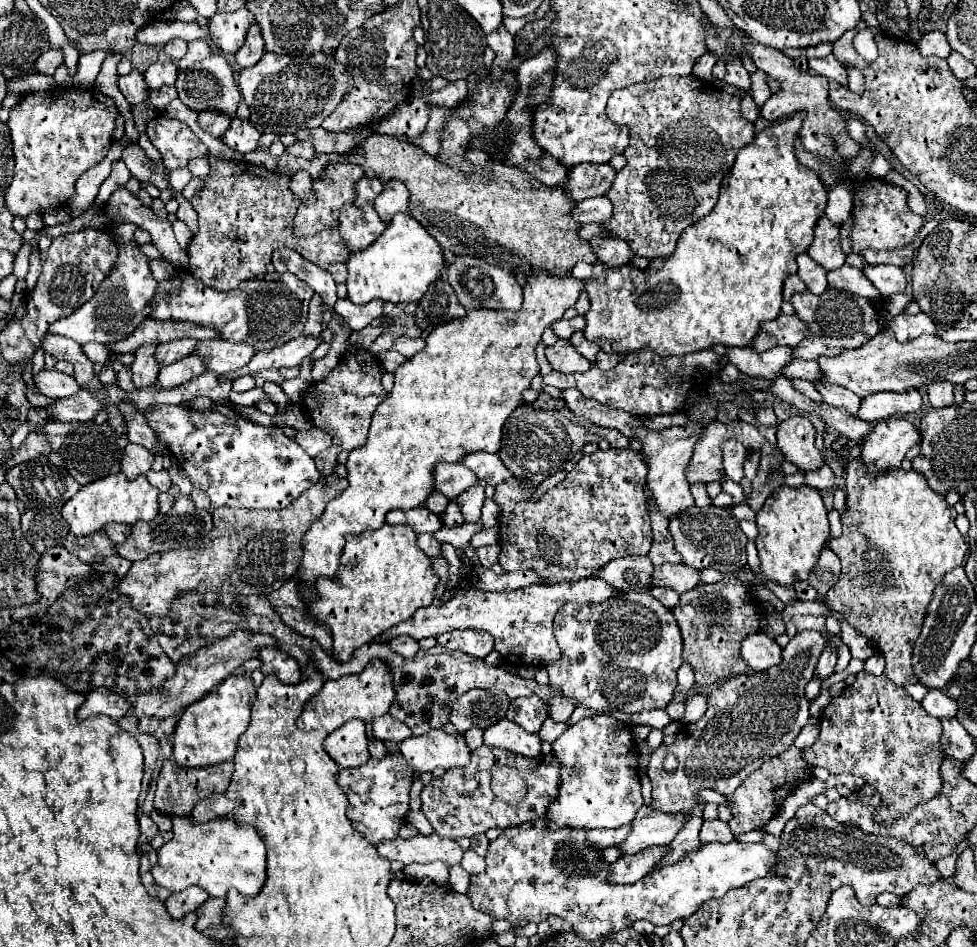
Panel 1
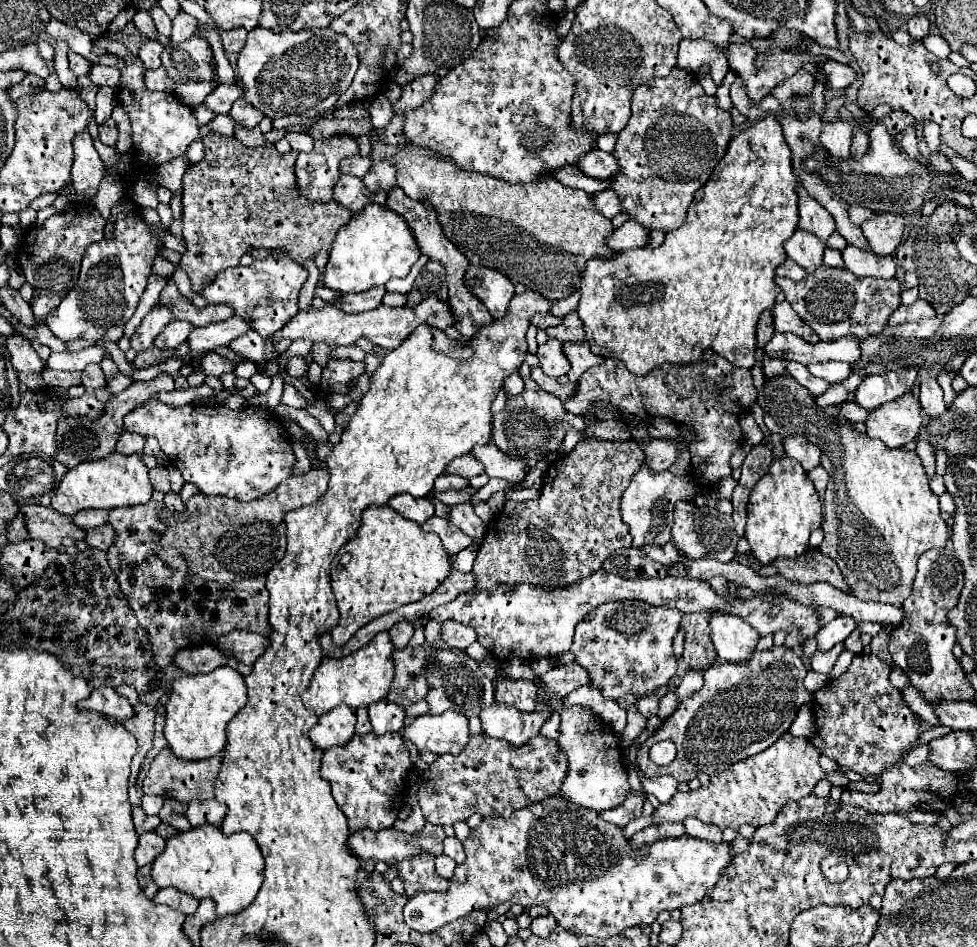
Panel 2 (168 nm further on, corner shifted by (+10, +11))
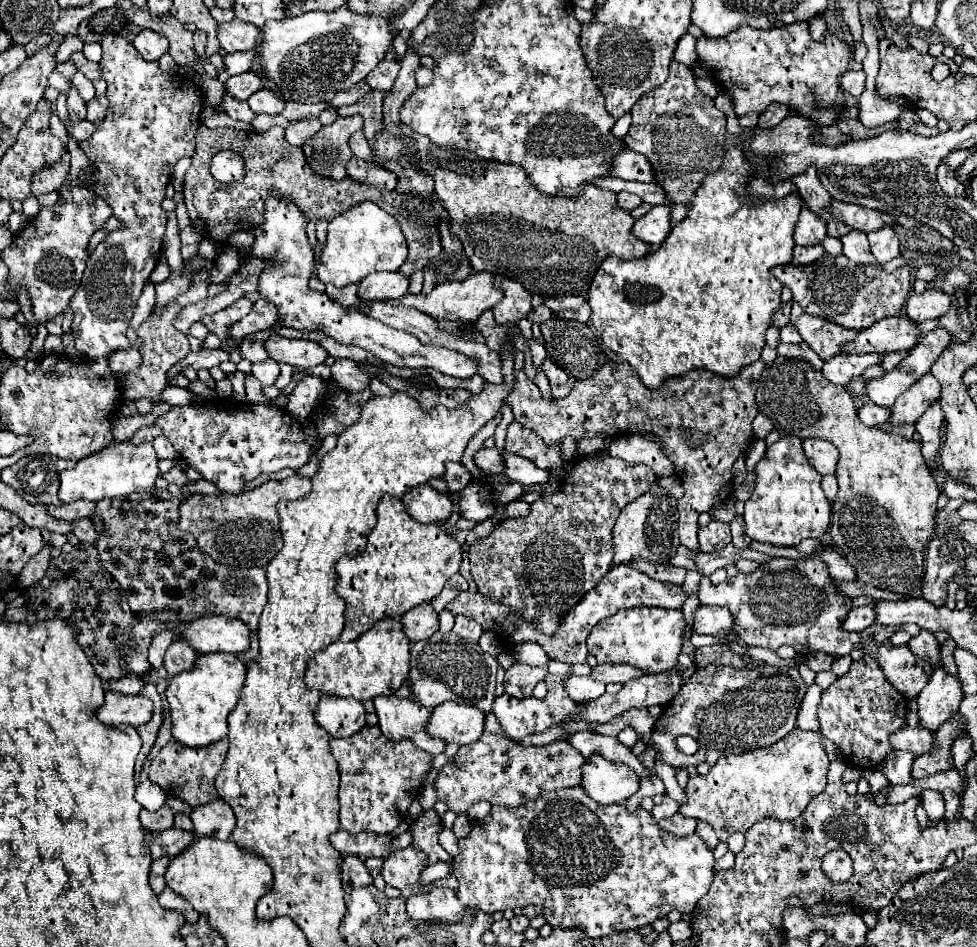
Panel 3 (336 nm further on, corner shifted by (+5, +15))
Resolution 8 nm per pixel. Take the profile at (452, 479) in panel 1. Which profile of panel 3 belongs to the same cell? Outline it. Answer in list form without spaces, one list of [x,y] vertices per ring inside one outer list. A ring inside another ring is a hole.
[[[481,448],[475,452],[473,462],[479,470],[489,474],[503,474],[503,460],[499,448]]]

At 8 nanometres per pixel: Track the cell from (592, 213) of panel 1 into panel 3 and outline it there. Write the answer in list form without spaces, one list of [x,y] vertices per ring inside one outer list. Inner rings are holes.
[[[619,192],[619,194],[617,194],[617,204],[619,204],[619,208],[623,208],[623,210],[633,210],[635,206],[641,204],[641,198],[635,196],[635,194],[629,194],[629,192]]]

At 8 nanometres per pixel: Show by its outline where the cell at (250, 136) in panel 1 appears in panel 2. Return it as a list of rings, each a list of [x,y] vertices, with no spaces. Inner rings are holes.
[[[244,98],[236,100],[232,110],[230,110],[230,116],[238,122],[238,124],[246,124],[246,128],[254,128],[260,124],[260,120],[264,118],[262,112],[258,112],[250,102],[246,102]]]

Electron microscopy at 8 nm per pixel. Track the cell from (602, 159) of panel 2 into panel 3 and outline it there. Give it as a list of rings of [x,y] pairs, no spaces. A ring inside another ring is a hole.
[[[623,148],[613,164],[611,164],[611,176],[623,178],[623,180],[639,180],[639,182],[655,182],[653,172],[649,166],[649,160],[645,160],[641,154],[635,154],[627,148]]]

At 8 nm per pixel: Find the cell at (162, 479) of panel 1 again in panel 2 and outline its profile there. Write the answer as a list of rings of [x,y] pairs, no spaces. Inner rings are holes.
[[[156,466],[150,470],[150,482],[156,490],[160,492],[170,492],[170,476],[168,476],[168,470],[164,466]]]

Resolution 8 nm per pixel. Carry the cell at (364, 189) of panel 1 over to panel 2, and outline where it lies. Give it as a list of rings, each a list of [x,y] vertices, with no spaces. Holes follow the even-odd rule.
[[[360,154],[356,156],[350,156],[350,158],[344,158],[342,164],[340,164],[340,172],[342,174],[358,174],[358,176],[364,176],[370,168],[372,160],[370,158],[362,158]]]

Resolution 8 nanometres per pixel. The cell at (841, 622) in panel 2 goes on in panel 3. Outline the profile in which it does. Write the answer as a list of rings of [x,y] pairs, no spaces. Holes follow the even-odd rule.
[[[859,606],[847,614],[841,628],[847,632],[859,632],[859,630],[871,626],[873,620],[875,620],[875,610],[871,606]]]

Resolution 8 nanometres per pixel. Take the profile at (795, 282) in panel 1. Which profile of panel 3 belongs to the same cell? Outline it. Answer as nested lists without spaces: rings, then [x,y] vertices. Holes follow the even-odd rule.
[[[817,244],[817,246],[795,246],[791,264],[811,264],[817,258],[821,258],[823,254],[825,254],[825,250],[821,244]]]

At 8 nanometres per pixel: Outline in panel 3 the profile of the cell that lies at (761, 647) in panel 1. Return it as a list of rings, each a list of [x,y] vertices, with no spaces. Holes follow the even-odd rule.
[[[699,606],[693,618],[693,630],[725,640],[729,634],[733,634],[733,622],[735,620],[731,618],[731,612],[727,612],[727,608]]]

